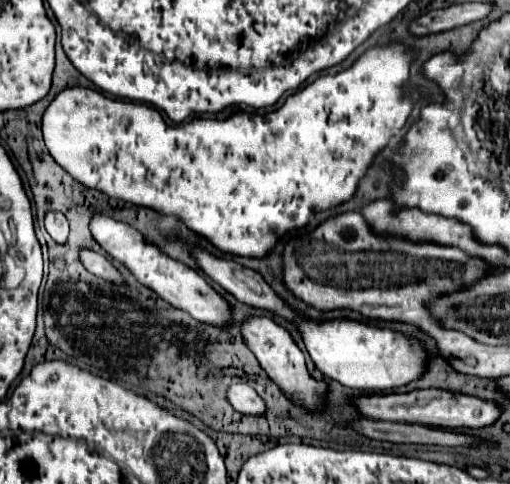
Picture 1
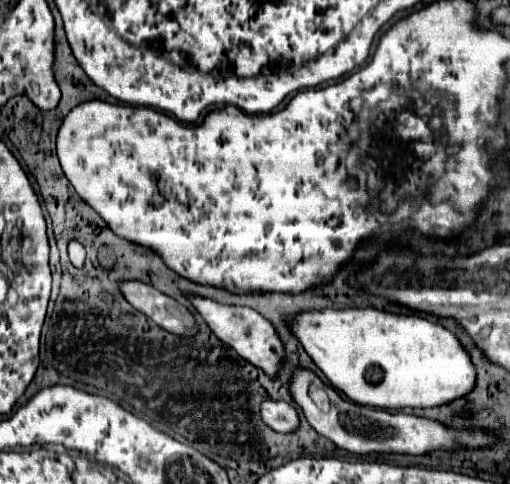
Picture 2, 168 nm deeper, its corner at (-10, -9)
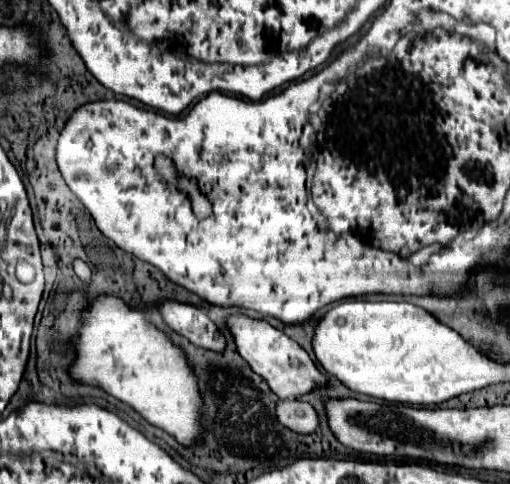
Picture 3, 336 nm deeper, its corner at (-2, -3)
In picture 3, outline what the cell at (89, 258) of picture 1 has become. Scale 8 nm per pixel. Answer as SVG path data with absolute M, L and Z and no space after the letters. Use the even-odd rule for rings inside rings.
M163 300L159 308L167 326L173 332L179 332L189 342L205 350L213 350L213 352L225 350L227 338L223 330L217 328L201 308L185 302L175 302L175 300Z

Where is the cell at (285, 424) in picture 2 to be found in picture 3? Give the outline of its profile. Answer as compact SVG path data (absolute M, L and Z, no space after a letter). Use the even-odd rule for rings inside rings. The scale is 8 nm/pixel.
M301 400L279 402L277 420L299 434L313 434L319 428L319 414L313 410L311 404Z

